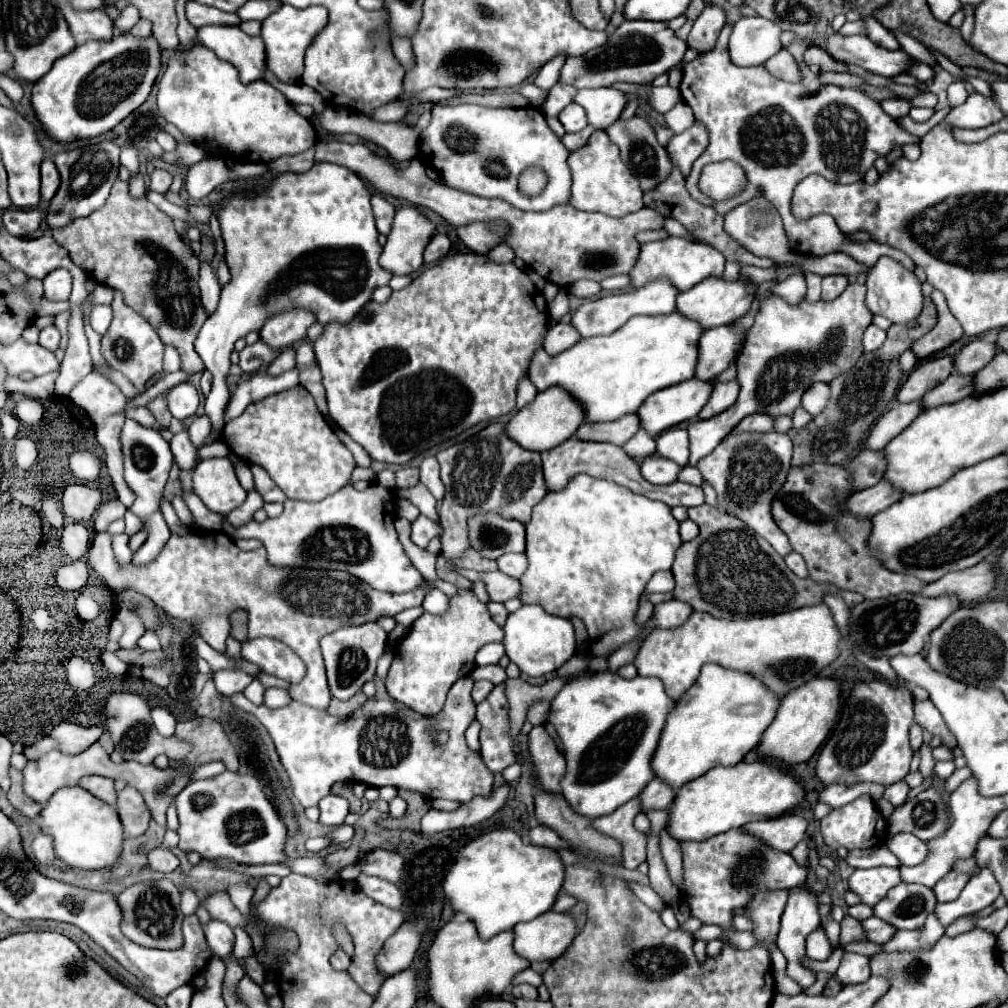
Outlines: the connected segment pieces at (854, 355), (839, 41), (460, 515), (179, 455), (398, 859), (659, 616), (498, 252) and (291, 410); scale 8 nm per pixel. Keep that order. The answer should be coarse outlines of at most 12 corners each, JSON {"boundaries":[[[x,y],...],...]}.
{"boundaries":[[[864,284],[832,302],[766,298],[738,400],[688,426],[690,466],[744,416],[792,416],[864,352]],[[832,34],[826,52],[872,74],[904,74],[912,56],[864,36]],[[492,422],[436,454],[442,554],[470,548],[466,520],[524,524],[548,494],[540,452]],[[186,430],[174,434],[170,448],[180,470],[198,462]],[[382,848],[366,852],[364,874],[402,882],[404,858]],[[672,599],[654,606],[656,628],[680,626],[690,616],[686,602]],[[496,246],[488,258],[494,262],[512,262],[510,246]],[[302,386],[250,404],[222,442],[288,498],[350,482],[350,450]]]}

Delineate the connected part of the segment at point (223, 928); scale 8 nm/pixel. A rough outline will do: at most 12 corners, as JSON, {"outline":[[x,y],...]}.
{"outline":[[218,920],[204,926],[206,942],[222,960],[234,948],[230,926]]}

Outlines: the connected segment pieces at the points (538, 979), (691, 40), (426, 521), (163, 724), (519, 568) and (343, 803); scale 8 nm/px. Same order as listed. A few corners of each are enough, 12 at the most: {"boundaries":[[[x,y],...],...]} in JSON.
{"boundaries":[[[532,968],[514,978],[512,984],[528,982],[532,986],[542,984],[542,976]],[[708,4],[692,26],[688,46],[712,50],[726,24],[724,8]],[[426,516],[412,522],[412,542],[426,548],[440,528]],[[154,708],[152,720],[162,736],[172,736],[176,718],[166,708]],[[502,554],[498,570],[520,578],[526,570],[524,554]],[[340,796],[320,802],[320,824],[340,826],[350,804]]]}

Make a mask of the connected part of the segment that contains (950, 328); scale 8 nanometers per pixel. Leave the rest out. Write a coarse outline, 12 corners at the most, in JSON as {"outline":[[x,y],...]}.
{"outline":[[938,290],[930,298],[938,324],[912,350],[918,358],[940,352],[964,334]]}

